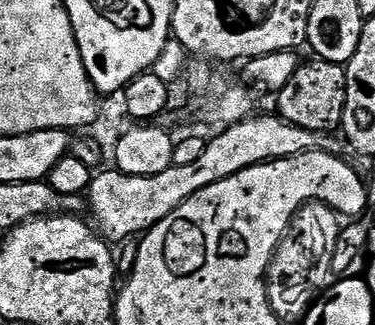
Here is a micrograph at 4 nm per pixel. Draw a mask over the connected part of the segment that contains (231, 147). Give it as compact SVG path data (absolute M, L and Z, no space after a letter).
M277 115L250 116L240 123L229 125L216 138L210 138L204 154L187 166L172 166L164 173L150 176L124 175L115 168L99 171L88 189L88 204L94 212L103 235L112 242L124 240L149 231L160 221L174 213L192 194L214 185L240 170L270 160L283 160L305 152L337 153L337 135L304 130L304 126L288 123Z

